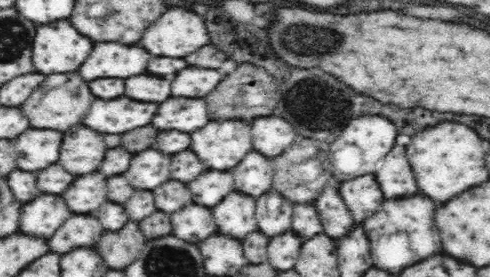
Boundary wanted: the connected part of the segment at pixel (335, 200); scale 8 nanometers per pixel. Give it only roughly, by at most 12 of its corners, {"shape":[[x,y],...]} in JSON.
{"shape":[[325,187],[315,207],[329,237],[355,227],[335,187]]}

